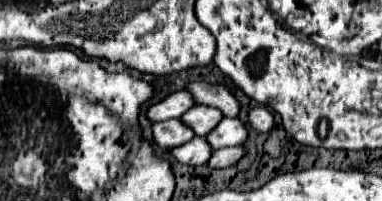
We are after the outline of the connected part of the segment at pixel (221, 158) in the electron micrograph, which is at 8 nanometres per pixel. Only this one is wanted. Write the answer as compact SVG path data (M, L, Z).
M244 146L220 148L220 150L214 150L208 166L210 168L228 168L228 166L234 166L244 154L246 154L246 148Z

